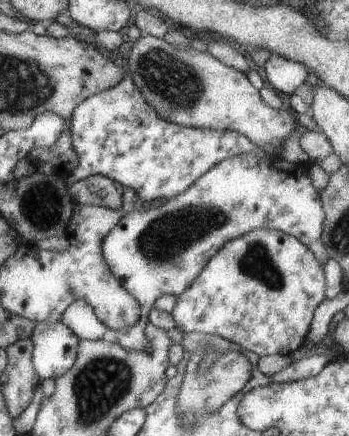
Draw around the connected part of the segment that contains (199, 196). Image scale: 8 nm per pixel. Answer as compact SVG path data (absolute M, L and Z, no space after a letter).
M234 155L223 159L209 168L201 177L198 177L185 191L163 201L159 207L139 209L125 213L115 227L103 237L101 249L103 259L107 263L110 273L119 281L121 287L136 299L140 307L140 316L127 329L107 329L101 325L93 310L81 299L75 299L61 314L60 322L80 340L103 340L109 344L117 344L127 350L151 350L149 339L145 337L144 327L147 317L155 300L163 294L177 297L191 285L193 279L201 273L207 261L231 239L241 237L243 233L252 229L275 230L297 238L297 241L309 248L317 261L326 261L327 253L321 243L321 225L324 213L317 191L310 182L306 172L306 165L287 162L283 159L263 161L255 155Z

